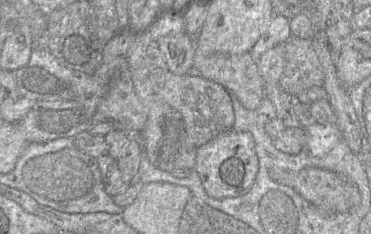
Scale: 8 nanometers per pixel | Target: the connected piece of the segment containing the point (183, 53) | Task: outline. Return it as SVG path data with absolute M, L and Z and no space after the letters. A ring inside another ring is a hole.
M186 33L169 34L160 37L156 44L169 71L183 75L193 69L193 60L197 49L195 39Z

